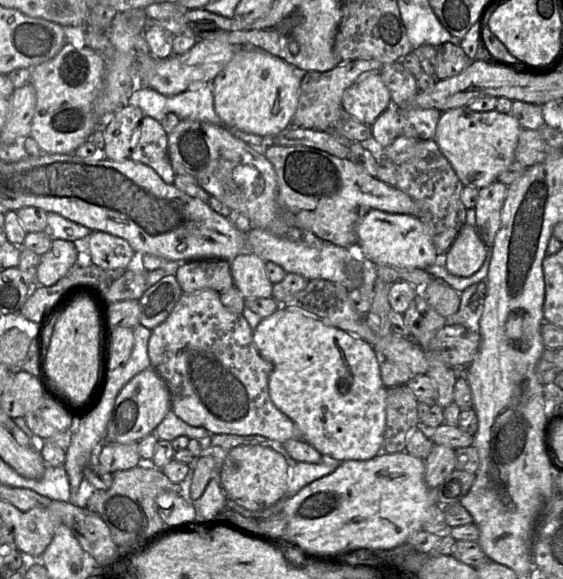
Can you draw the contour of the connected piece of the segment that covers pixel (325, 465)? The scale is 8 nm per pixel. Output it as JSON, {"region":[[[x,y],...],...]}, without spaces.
{"region":[[[323,456],[319,464],[297,462],[292,458],[286,458],[286,460],[289,464],[289,477],[285,494],[282,497],[286,499],[294,496],[312,482],[333,473],[342,464],[341,461],[328,456]]]}

